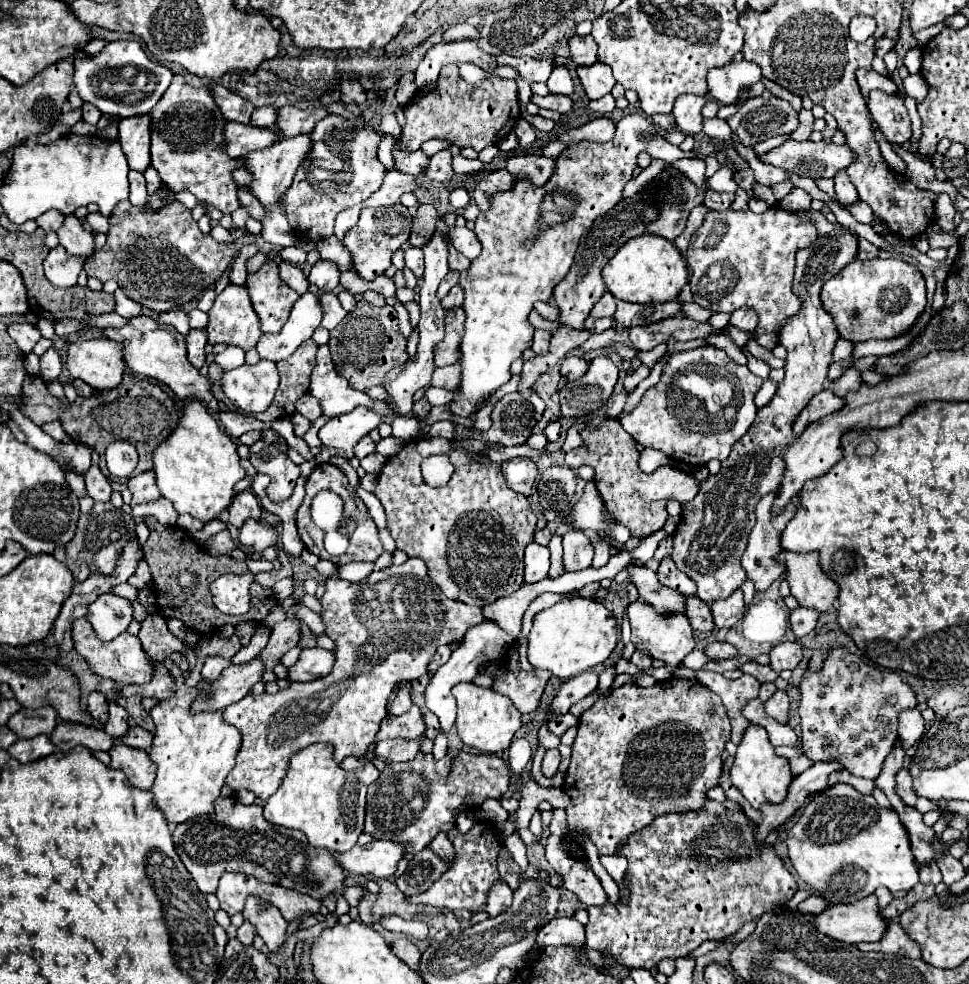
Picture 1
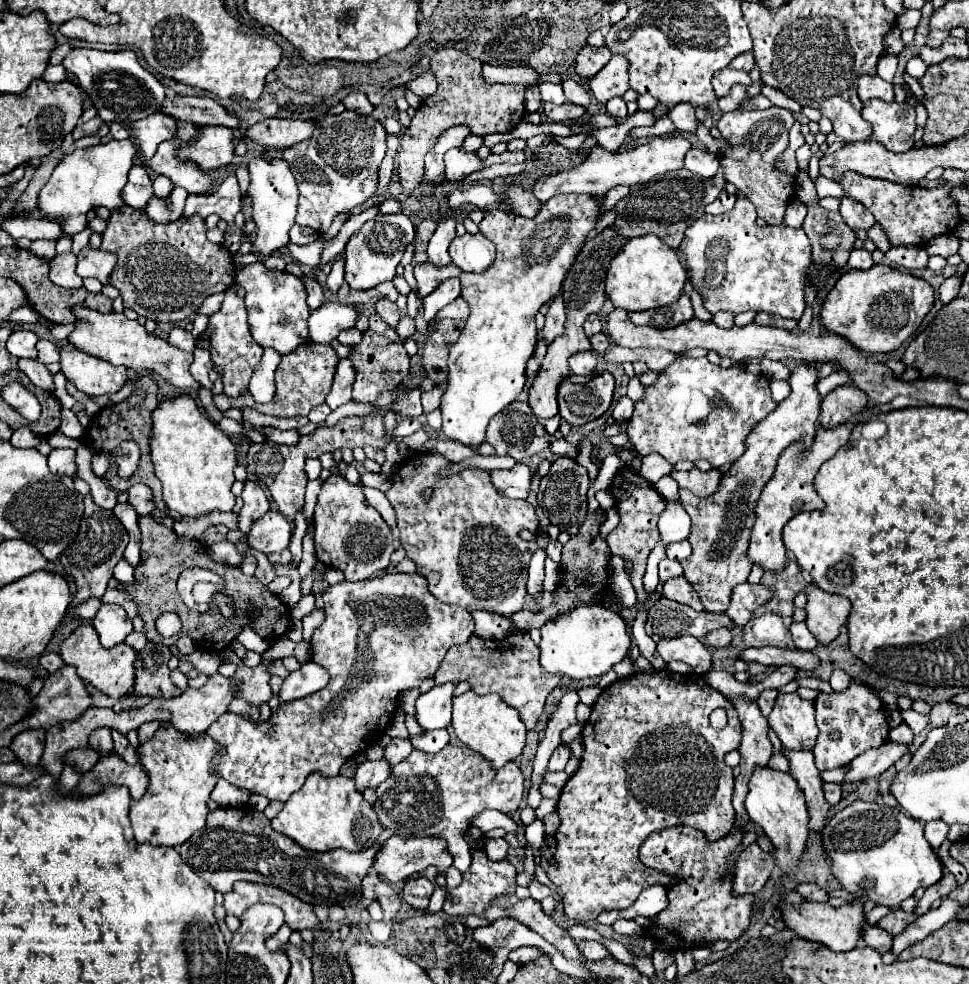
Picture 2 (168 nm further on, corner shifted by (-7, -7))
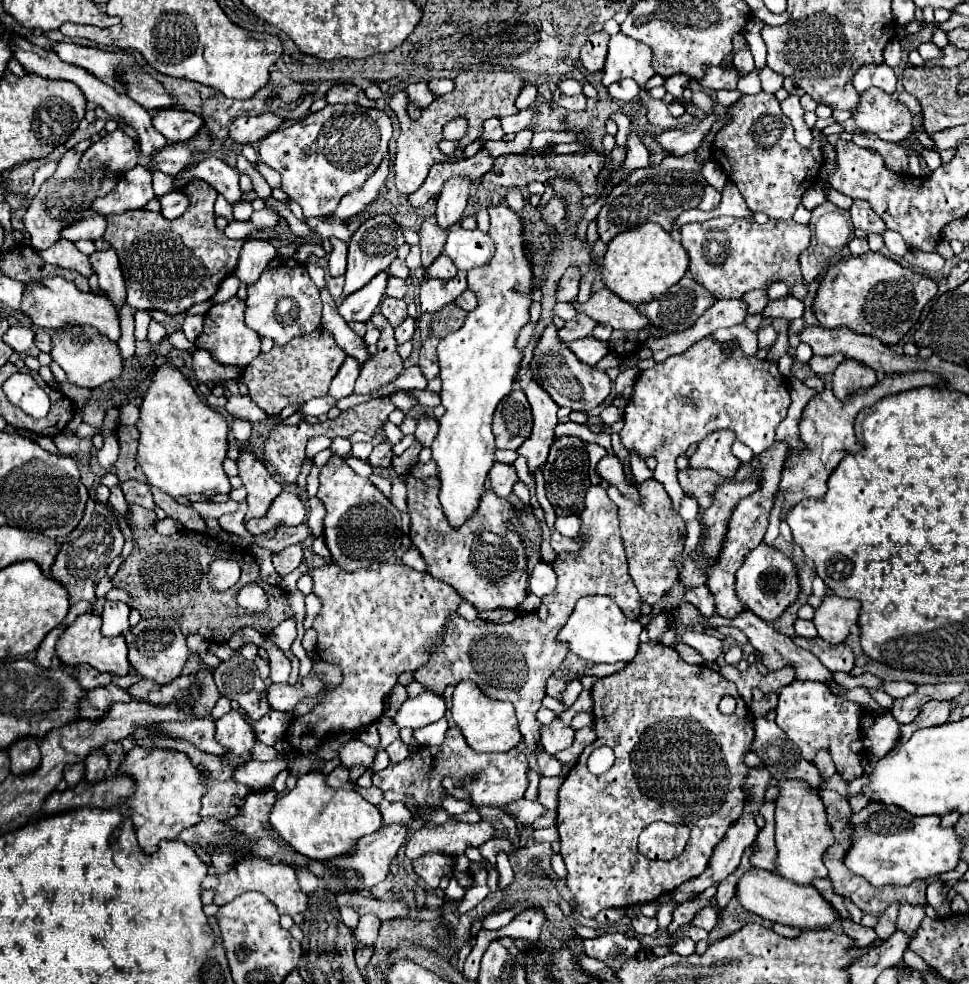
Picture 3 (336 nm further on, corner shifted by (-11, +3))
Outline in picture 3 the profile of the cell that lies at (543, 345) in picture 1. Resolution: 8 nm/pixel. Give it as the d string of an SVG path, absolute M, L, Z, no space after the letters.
M568 268L564 276L558 282L556 290L556 302L572 302L578 294L578 284L580 284L582 272L578 268Z

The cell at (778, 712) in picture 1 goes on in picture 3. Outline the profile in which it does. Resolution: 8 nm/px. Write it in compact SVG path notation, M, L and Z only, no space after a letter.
M794 680L792 684L784 686L778 696L776 706L776 724L786 732L786 736L800 748L806 760L814 760L818 750L828 748L836 770L842 774L844 780L858 778L864 770L860 766L862 760L862 740L860 740L860 706L854 702L842 702L836 698L828 684L824 682L802 682Z

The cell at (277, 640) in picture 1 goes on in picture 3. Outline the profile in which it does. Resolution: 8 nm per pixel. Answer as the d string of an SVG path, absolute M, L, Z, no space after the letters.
M230 658L214 670L214 682L220 688L222 696L236 700L252 720L260 720L270 712L266 700L268 686L260 680L258 668L252 660Z

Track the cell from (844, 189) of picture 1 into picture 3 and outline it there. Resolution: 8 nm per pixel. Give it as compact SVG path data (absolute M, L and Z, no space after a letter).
M854 200L854 204L850 206L850 218L854 228L862 228L866 232L876 232L876 234L882 234L886 230L884 220L864 200Z

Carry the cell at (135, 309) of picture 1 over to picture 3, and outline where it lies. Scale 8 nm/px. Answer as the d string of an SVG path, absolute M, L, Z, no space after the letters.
M150 320L150 326L148 326L148 340L150 340L152 344L156 344L156 342L160 342L164 336L166 336L164 326L158 324L156 320Z

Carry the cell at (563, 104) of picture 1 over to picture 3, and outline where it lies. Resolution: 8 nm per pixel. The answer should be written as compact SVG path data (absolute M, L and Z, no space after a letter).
M560 90L554 92L554 102L566 110L584 110L586 108L586 96L578 94L578 96L564 96Z

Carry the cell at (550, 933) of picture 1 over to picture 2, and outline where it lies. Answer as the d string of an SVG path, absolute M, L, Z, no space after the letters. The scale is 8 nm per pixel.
M580 942L578 944L580 954L588 960L588 962L598 962L598 960L606 960L606 958L614 958L604 944L600 942Z

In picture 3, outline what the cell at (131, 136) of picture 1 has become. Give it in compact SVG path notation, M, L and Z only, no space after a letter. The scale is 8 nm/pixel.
M160 108L152 114L152 126L168 140L168 142L186 142L192 138L204 122L200 116L188 110L176 108Z

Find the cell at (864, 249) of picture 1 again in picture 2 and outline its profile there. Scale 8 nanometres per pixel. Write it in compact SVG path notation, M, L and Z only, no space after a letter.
M856 248L856 250L852 250L852 254L850 254L850 258L848 258L848 266L850 268L860 268L860 270L868 270L868 268L872 268L872 256L870 256L870 252L866 250L866 248Z

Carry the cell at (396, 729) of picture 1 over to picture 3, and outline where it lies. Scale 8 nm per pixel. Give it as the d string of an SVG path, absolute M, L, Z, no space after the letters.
M394 740L394 742L386 748L386 752L388 752L390 760L396 764L396 762L400 762L400 760L404 760L404 758L408 756L408 746L406 746L402 740Z

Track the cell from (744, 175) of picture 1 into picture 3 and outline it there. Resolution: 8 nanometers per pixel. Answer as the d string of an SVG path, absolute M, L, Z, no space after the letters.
M744 94L730 110L730 122L714 136L710 156L740 188L752 212L766 212L770 218L790 220L802 194L812 186L822 164L820 144L802 148L794 140L790 118L780 110L774 94Z

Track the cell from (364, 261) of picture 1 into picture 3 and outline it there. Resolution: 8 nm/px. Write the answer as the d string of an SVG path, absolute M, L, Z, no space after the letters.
M380 214L374 218L368 218L360 224L360 228L352 234L350 246L348 246L348 268L346 268L346 284L344 284L344 296L360 290L366 282L370 282L378 272L388 270L392 260L396 258L396 250L404 244L404 230L394 222L392 216Z

